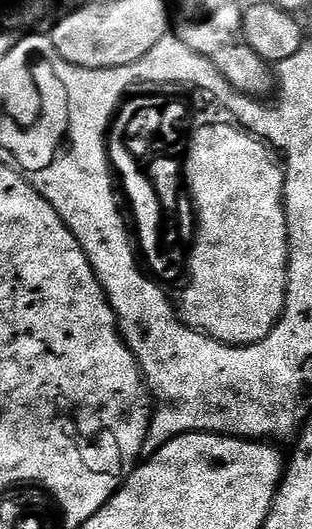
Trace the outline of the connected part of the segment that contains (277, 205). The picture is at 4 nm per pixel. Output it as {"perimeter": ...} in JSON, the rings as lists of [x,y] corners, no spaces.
{"perimeter":[[[215,127],[215,129],[203,129],[192,149],[191,161],[188,170],[191,173],[192,188],[195,189],[196,201],[199,201],[199,211],[202,213],[202,233],[200,233],[199,247],[195,252],[194,284],[187,295],[187,303],[184,305],[184,313],[187,321],[192,325],[207,329],[216,337],[227,341],[253,341],[256,337],[264,340],[279,324],[283,315],[283,309],[287,305],[287,261],[291,257],[291,248],[287,245],[287,210],[283,203],[284,183],[286,174],[284,168],[275,163],[272,150],[254,134],[239,135],[233,129],[227,127]]]}

